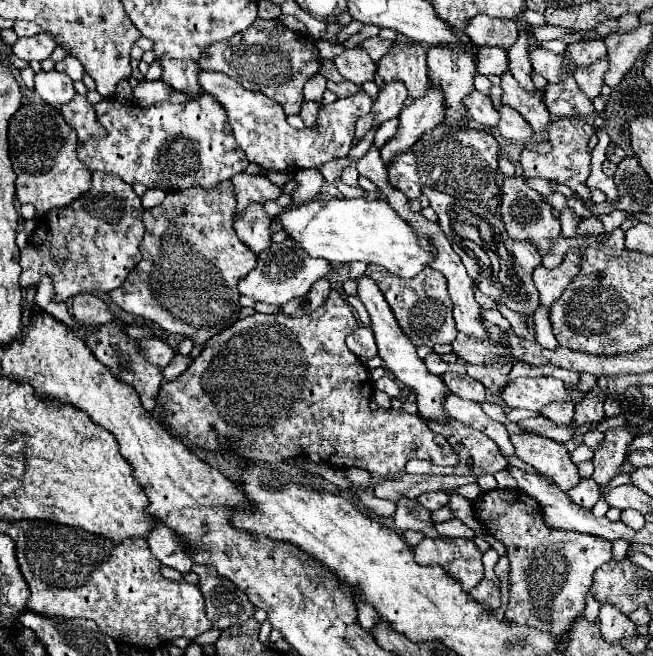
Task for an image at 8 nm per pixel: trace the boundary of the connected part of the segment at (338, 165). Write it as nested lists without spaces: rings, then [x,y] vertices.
[[[342,157],[342,159],[338,159],[338,161],[328,161],[317,169],[324,175],[324,179],[326,179],[328,183],[335,184],[336,181],[340,180],[342,169],[344,169],[346,165],[354,165],[354,163],[356,163],[356,159]]]

